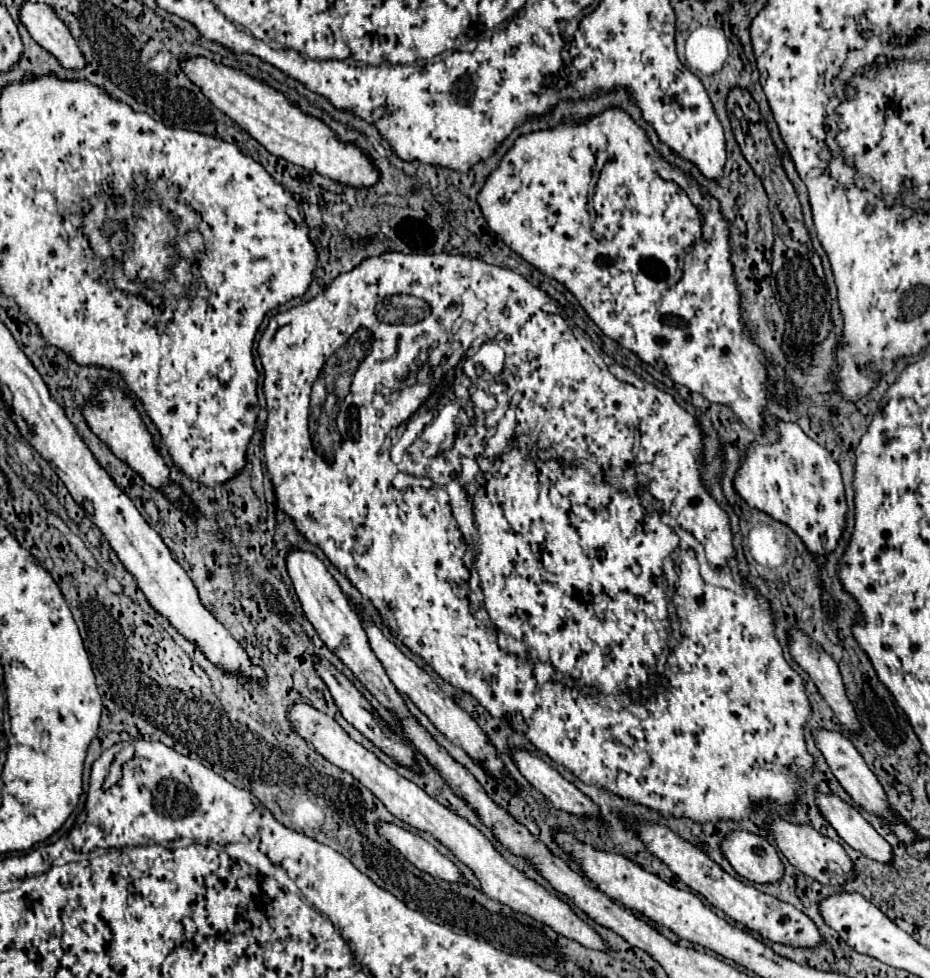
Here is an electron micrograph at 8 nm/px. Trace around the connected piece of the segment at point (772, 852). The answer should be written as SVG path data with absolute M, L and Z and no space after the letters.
M732 832L722 842L722 852L732 868L754 884L774 884L784 876L784 864L776 848L762 836L750 832Z

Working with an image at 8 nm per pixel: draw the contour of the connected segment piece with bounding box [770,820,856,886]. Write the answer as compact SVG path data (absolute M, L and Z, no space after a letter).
M780 820L780 822L774 822L770 826L770 830L774 832L774 838L776 838L776 844L780 848L780 852L788 858L788 862L792 866L796 866L800 872L808 874L810 878L818 880L820 884L836 884L836 882L848 882L856 876L856 870L854 870L854 862L852 858L846 854L846 850L830 840L828 836L822 836L820 832L816 832L814 828L810 826L796 826L796 824L788 824L786 820Z

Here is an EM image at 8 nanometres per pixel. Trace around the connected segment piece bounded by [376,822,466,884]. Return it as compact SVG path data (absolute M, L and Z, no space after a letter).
M378 822L376 832L382 838L386 838L416 868L420 868L420 870L424 870L432 876L438 876L442 880L448 880L448 882L466 884L466 880L462 878L462 874L454 866L454 862L450 862L430 842L416 836L414 832L404 830L404 828L400 828L396 824L390 824L390 822Z

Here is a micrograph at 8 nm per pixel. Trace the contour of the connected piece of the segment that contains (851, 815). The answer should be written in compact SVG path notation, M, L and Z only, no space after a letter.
M816 792L816 804L846 844L850 844L854 850L862 852L866 858L872 858L876 862L892 862L892 846L860 816L856 808L852 808L834 794L820 792Z

